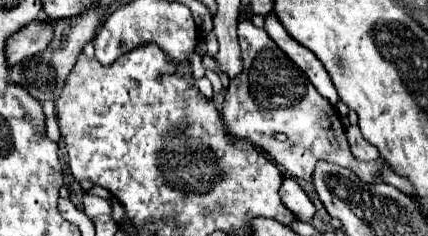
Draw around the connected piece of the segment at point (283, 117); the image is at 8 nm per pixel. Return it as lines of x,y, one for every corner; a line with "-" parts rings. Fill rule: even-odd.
241,18
237,36
243,56
243,70
235,76
235,80
231,80
225,106
221,110
227,130
235,134
235,138
251,140
255,146
265,150
271,160
293,178
313,182
315,164
325,160
349,168
367,184
383,182
381,168
387,166
387,162
383,158
375,162
359,162
359,158
351,156
345,128
335,106
331,106
331,102
315,90
309,78
275,44
271,44
265,30
255,28
249,18
-
277,132
287,134
287,140
275,140

